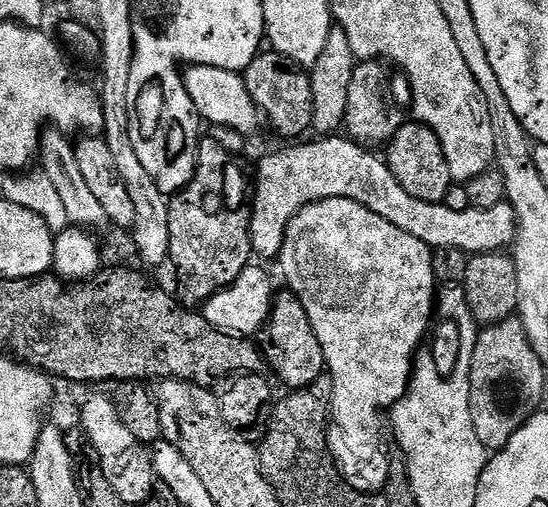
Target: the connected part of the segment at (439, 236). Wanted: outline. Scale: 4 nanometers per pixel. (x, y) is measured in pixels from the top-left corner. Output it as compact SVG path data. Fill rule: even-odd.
M326 135L317 138L304 145L296 143L294 147L282 149L276 153L264 156L258 163L255 173L254 186L252 189L251 215L249 235L251 252L264 259L275 260L282 249L287 225L305 206L312 202L320 202L326 198L352 199L361 206L368 207L373 214L387 219L394 227L407 231L416 239L420 239L432 249L462 249L467 255L479 253L492 253L507 250L516 238L516 215L514 209L507 201L494 206L489 210L475 207L468 209L454 209L446 203L432 203L418 200L408 194L398 183L385 160L376 157L371 150L361 144L342 135Z

